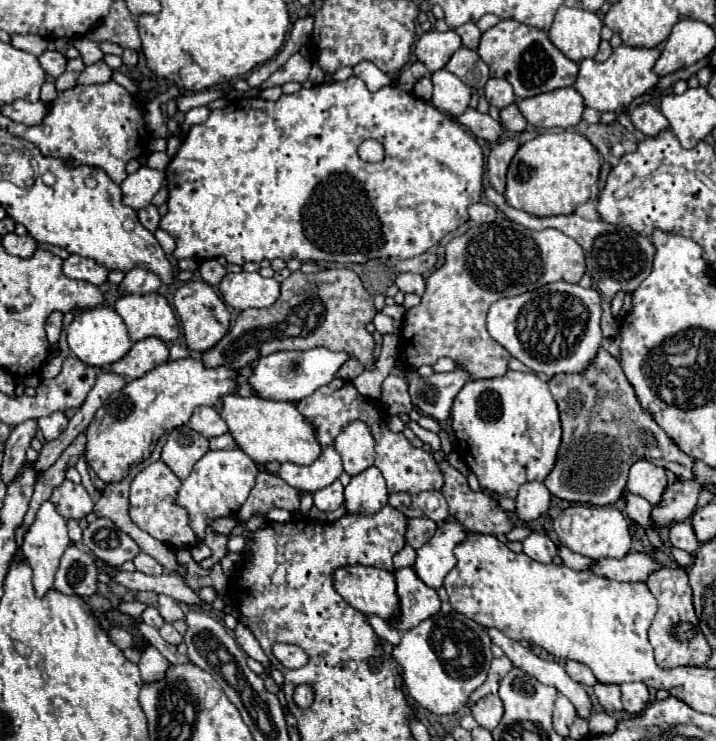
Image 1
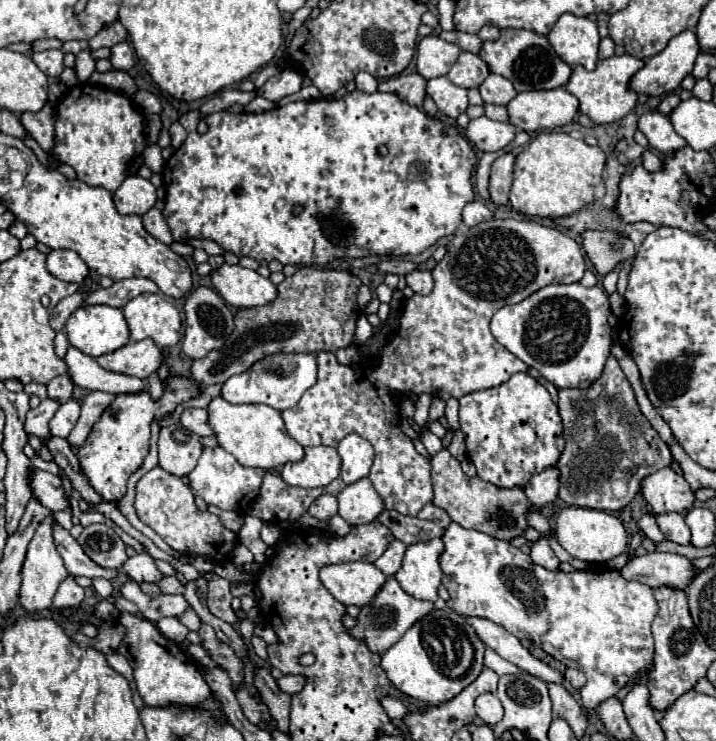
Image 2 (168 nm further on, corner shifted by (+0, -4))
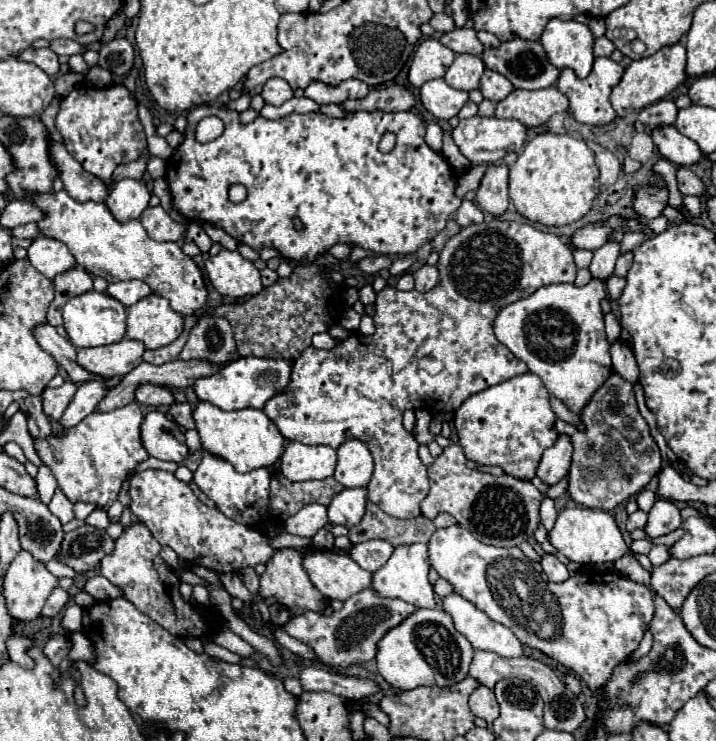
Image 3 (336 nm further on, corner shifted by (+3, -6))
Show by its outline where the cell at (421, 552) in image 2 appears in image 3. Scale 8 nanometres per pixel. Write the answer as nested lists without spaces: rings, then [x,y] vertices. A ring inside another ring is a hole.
[[[406,544],[398,546],[390,560],[374,572],[372,588],[386,596],[386,598],[400,598],[404,602],[410,602],[418,608],[436,608],[436,598],[434,598],[434,588],[428,580],[430,572],[430,560],[428,560],[428,546],[426,544]]]

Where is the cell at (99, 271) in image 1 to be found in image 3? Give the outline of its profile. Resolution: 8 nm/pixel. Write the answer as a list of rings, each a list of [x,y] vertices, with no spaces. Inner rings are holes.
[[[38,236],[32,242],[32,246],[28,248],[28,260],[40,274],[50,280],[56,278],[56,274],[64,274],[64,270],[72,270],[72,266],[76,266],[74,256],[64,246],[64,242],[44,236]]]

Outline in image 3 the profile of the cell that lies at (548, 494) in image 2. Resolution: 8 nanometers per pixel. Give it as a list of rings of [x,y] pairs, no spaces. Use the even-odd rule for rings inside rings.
[[[558,436],[556,444],[542,454],[536,476],[548,486],[554,486],[566,476],[570,468],[570,460],[572,460],[572,444],[568,436]]]

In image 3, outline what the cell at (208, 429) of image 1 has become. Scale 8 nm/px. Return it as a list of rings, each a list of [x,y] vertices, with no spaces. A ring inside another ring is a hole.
[[[188,402],[184,404],[172,404],[170,406],[170,414],[174,416],[174,420],[184,426],[186,430],[194,430],[194,418],[192,418],[192,406]]]

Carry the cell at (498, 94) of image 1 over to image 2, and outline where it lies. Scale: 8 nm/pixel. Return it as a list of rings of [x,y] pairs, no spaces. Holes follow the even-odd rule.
[[[489,74],[479,86],[479,92],[487,104],[509,104],[517,96],[513,84],[499,74]]]

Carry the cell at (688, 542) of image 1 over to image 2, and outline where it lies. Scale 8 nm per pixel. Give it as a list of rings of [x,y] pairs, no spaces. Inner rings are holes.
[[[667,512],[657,516],[657,524],[667,540],[673,540],[677,544],[689,544],[691,542],[691,532],[685,524],[683,514],[679,512]]]

